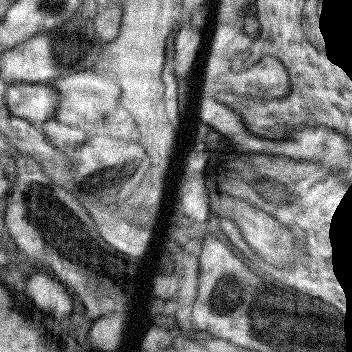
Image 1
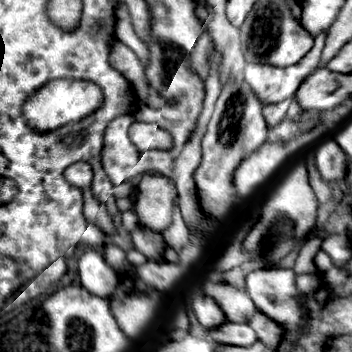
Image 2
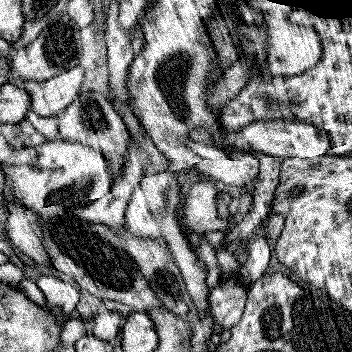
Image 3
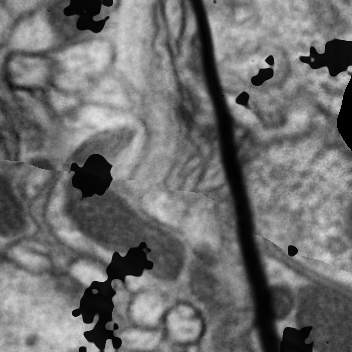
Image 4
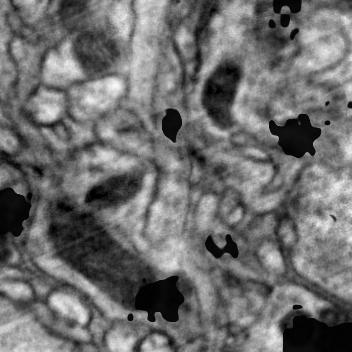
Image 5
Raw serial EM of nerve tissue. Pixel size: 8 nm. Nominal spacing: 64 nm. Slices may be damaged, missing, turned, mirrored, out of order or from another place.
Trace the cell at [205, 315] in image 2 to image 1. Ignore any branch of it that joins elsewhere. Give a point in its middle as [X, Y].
[113, 332]

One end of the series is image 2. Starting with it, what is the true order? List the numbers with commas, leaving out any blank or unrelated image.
2, 3, 5, 4, 1

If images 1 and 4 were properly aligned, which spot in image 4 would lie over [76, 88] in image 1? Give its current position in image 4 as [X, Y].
[72, 58]

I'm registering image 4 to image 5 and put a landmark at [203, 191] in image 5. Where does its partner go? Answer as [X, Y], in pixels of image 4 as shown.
[190, 153]

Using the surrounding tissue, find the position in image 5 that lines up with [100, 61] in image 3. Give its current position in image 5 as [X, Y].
[146, 74]

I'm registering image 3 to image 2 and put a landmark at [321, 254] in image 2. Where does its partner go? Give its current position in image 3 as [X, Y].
[10, 265]

